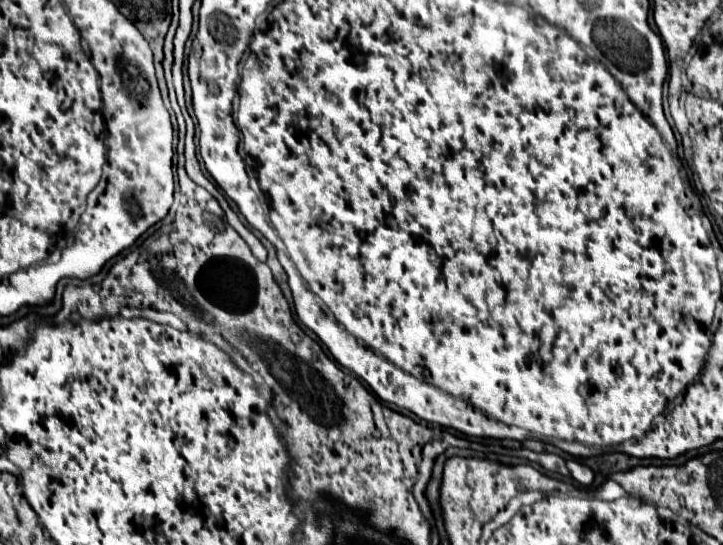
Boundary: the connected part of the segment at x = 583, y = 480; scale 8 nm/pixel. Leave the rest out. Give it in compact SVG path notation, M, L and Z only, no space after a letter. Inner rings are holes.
M568 460L568 470L570 470L572 478L582 486L590 486L592 480L594 480L594 472L586 464L582 464L578 460Z

